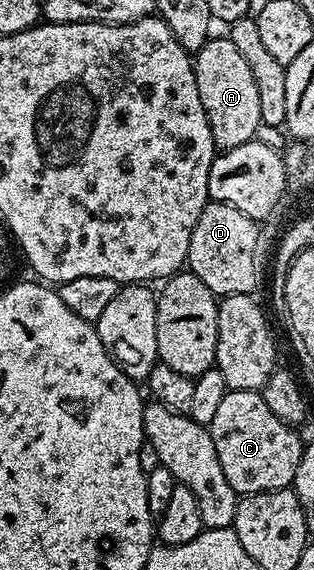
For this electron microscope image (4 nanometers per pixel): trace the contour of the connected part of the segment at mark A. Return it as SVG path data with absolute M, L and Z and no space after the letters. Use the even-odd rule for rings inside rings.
M210 37L193 59L195 81L199 85L199 101L207 113L214 148L218 152L230 151L244 143L254 142L257 130L263 124L259 113L259 92L255 86L255 77L251 77L251 68L239 54L239 49L228 37Z

